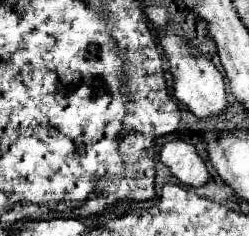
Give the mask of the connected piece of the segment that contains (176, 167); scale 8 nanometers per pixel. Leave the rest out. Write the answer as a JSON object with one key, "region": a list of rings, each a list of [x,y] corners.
{"region":[[[173,139],[163,145],[161,161],[171,169],[171,173],[189,187],[203,187],[209,181],[209,171],[197,149],[185,141]]]}

